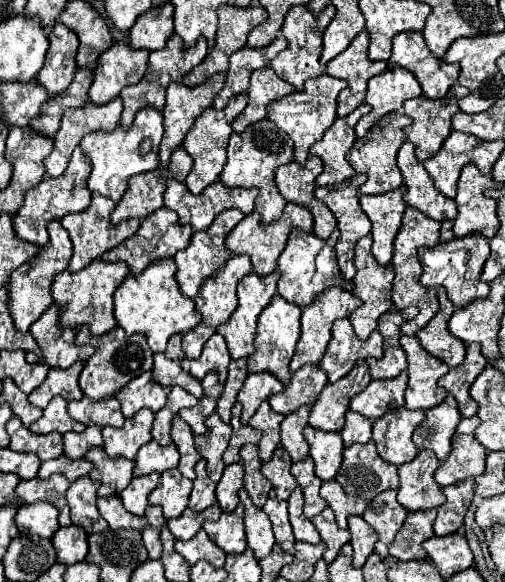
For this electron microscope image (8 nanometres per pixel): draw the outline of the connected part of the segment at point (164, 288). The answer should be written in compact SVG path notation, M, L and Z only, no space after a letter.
M158 259L156 263L150 263L140 275L126 275L114 293L114 315L118 325L128 335L146 335L152 351L164 351L170 335L188 333L202 319L194 309L194 301L184 297L176 283L174 259Z

